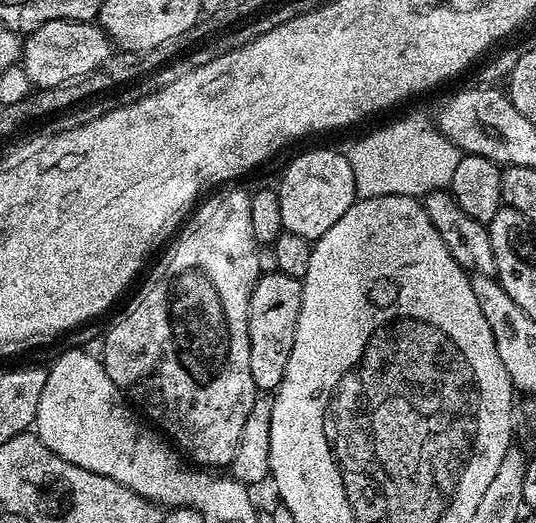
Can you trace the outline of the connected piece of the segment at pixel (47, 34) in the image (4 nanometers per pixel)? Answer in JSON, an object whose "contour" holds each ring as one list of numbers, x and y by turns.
{"contour":[[54,20,26,33,21,44,21,65,36,89,61,86,102,69,113,56,113,45,95,22]]}

